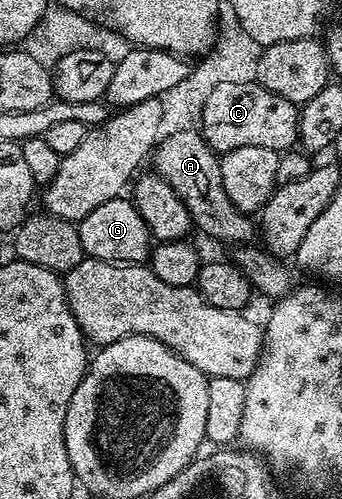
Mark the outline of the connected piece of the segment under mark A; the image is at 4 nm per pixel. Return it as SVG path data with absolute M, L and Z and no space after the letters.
M182 130L181 133L163 137L156 145L151 157L155 175L160 176L182 198L186 210L192 216L193 225L201 228L208 236L222 240L231 246L244 246L252 235L257 235L258 224L249 213L239 212L222 186L220 156L206 143L203 135L196 130Z

